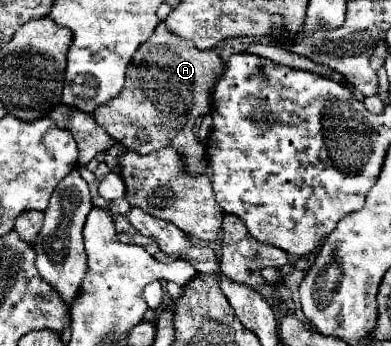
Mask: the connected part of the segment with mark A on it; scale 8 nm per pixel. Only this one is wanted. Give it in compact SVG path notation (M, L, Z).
M159 24L129 62L125 88L119 96L99 106L93 118L127 150L151 154L161 148L175 148L185 170L199 176L207 170L207 160L205 146L193 134L193 124L201 116L199 110L211 110L211 92L223 68L225 62L215 50L199 50Z

